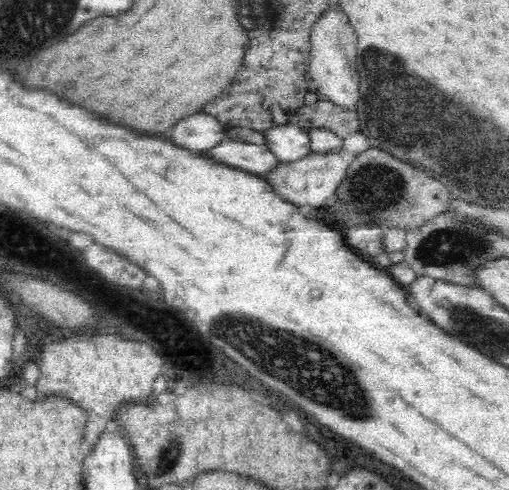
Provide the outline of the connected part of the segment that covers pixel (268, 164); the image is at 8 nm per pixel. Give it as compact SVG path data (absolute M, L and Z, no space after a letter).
M227 137L212 149L206 150L204 154L227 163L230 167L240 168L259 176L272 173L281 163L280 159L276 158L276 154L266 146L266 143L257 145Z

